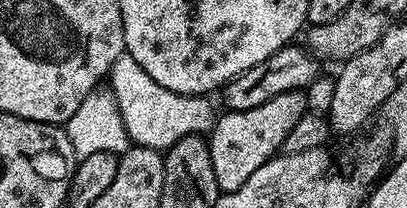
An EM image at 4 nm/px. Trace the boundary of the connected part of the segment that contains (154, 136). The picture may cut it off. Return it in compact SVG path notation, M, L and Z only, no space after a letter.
M126 51L114 63L111 81L110 92L116 98L120 120L124 122L132 145L145 145L151 149L167 151L183 137L212 132L218 113L217 110L212 110L212 105L208 102L211 100L207 96L166 91L166 87L162 87L162 83L154 83L154 79L150 79L150 75L146 75L146 71L142 71L142 67L138 67L138 63Z

